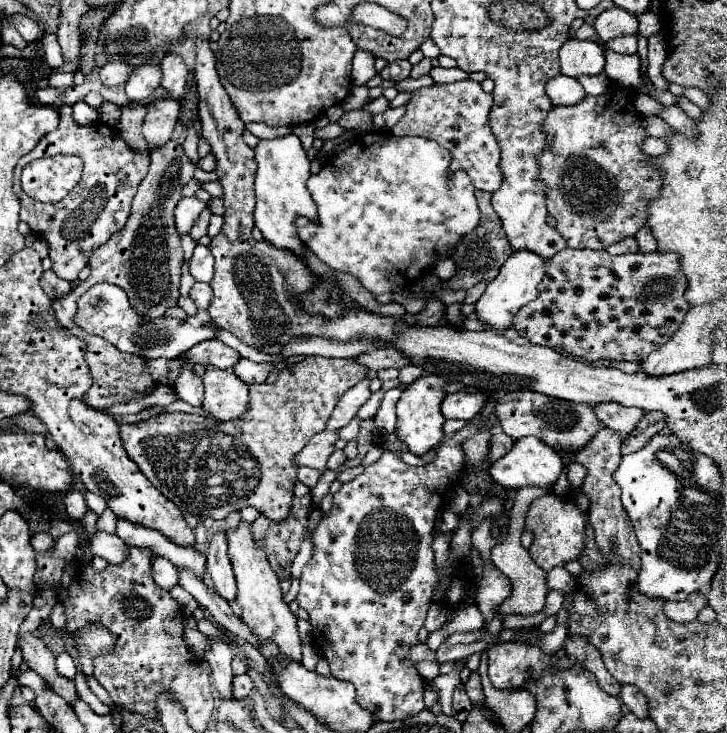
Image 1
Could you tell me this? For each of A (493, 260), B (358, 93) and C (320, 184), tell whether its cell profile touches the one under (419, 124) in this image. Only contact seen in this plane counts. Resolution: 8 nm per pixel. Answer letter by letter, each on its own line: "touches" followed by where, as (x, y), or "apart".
A: touches (484, 190)
B: apart
C: touches (442, 147)

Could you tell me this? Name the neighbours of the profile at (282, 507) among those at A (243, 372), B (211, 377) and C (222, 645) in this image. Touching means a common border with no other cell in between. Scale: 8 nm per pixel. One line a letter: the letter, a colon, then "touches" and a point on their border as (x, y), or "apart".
A: touches (256, 383)
B: touches (235, 417)
C: apart

